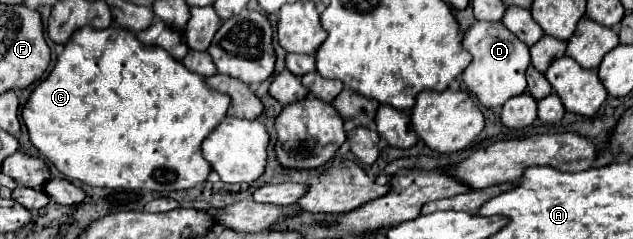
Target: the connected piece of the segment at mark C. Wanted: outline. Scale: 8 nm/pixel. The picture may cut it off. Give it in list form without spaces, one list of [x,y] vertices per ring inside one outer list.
[[[110,26],[104,30],[82,28],[68,38],[52,72],[32,92],[22,118],[32,144],[68,180],[102,188],[170,192],[194,188],[208,178],[212,166],[202,156],[200,144],[222,122],[228,108],[228,94],[206,86],[200,74],[186,70],[186,66],[166,50],[146,46],[138,42],[132,32]]]

